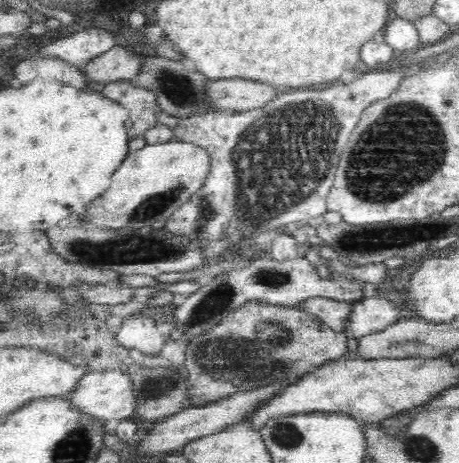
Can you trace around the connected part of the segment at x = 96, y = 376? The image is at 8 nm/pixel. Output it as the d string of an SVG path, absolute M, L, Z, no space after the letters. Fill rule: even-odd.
M119 367L91 370L73 395L77 407L107 422L131 418L138 408L135 382Z

